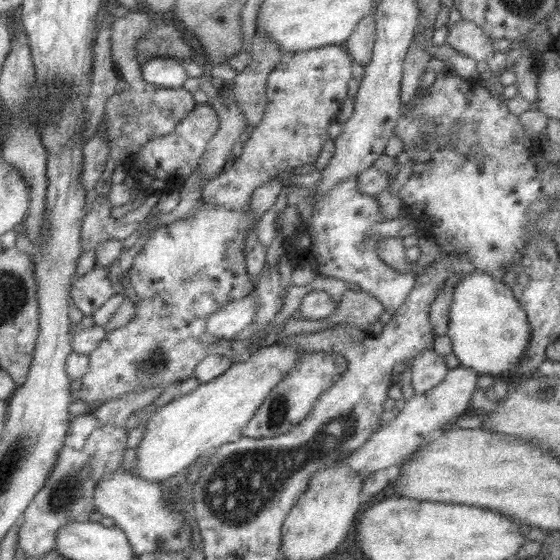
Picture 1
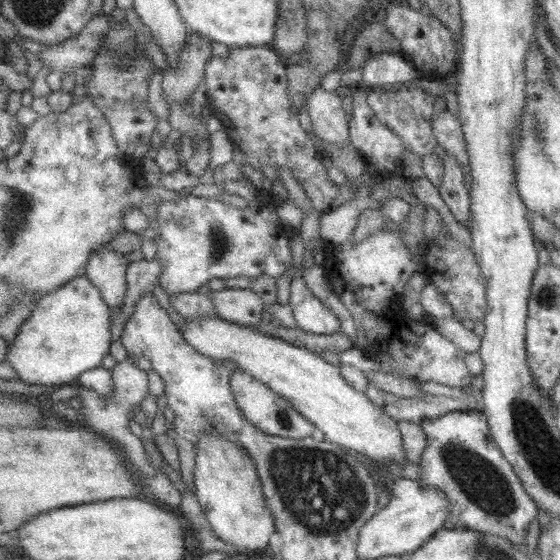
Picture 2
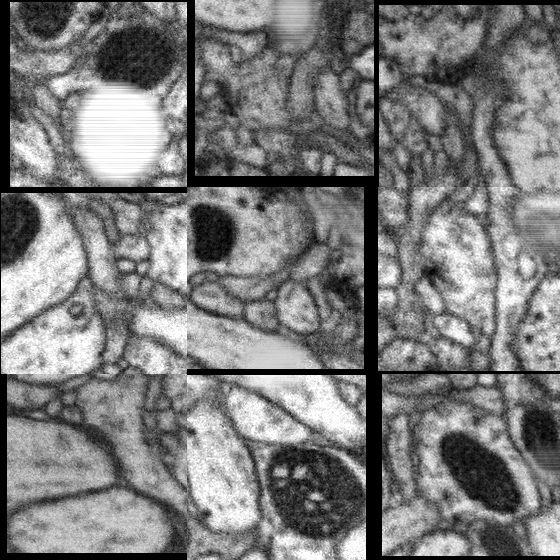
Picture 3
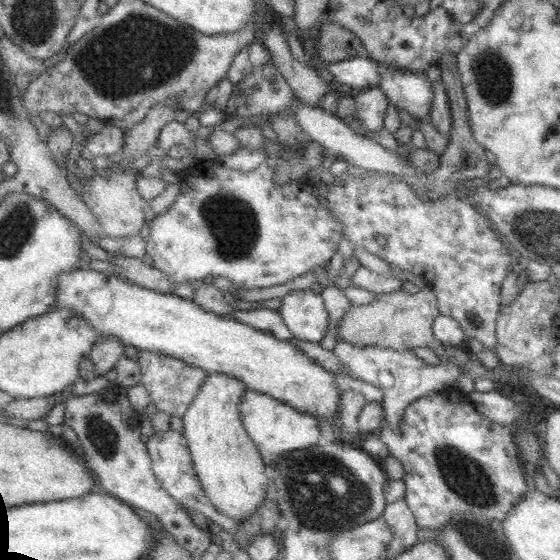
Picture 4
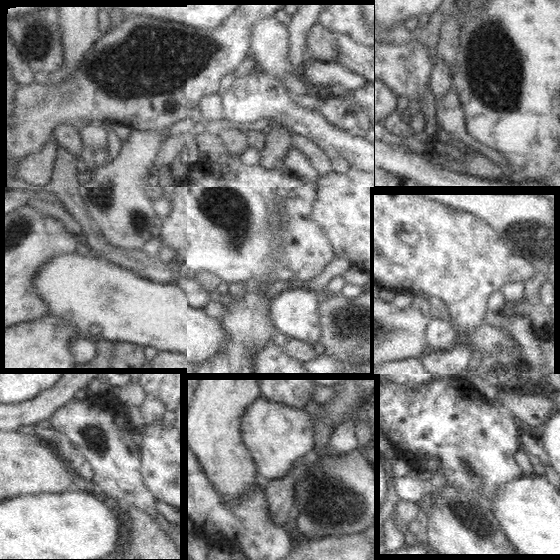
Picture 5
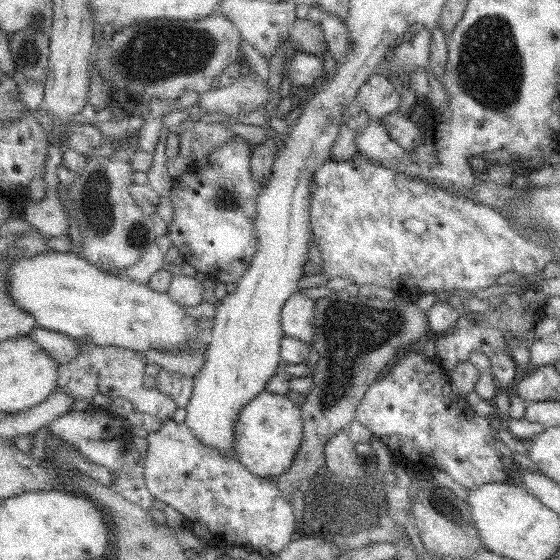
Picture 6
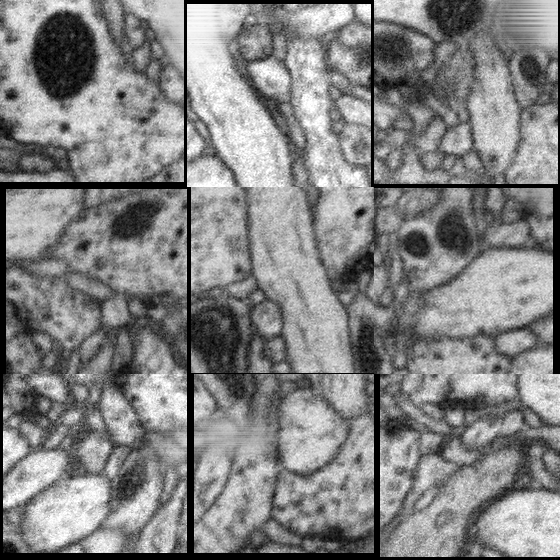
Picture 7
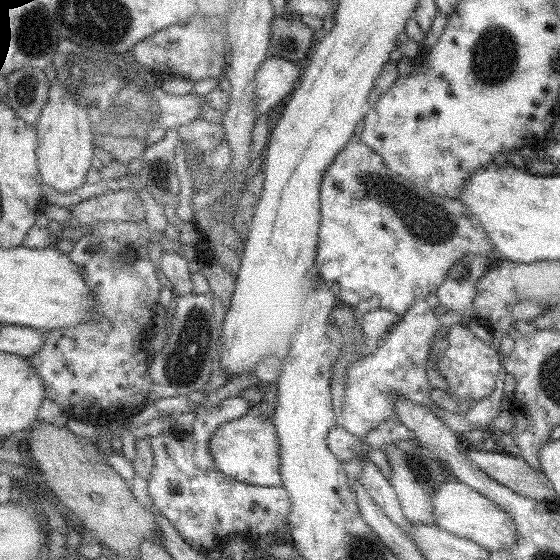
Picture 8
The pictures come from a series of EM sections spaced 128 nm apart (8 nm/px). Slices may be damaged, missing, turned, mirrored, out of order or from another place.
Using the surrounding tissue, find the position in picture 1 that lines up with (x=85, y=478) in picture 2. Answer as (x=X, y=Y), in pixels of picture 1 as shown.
(x=474, y=478)

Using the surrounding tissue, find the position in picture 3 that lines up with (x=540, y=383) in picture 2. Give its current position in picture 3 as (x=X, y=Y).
(x=548, y=379)

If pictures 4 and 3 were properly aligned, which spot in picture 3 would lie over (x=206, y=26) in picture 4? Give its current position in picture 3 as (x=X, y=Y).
(x=214, y=15)

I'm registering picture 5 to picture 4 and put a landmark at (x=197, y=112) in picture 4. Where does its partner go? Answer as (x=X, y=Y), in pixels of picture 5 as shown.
(x=197, y=116)

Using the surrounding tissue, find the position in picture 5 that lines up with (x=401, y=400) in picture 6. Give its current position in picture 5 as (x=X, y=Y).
(x=408, y=393)

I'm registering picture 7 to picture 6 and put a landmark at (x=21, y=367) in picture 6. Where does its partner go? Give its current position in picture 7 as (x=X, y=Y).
(x=531, y=367)

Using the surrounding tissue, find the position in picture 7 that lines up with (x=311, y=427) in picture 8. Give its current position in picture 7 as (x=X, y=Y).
(x=255, y=420)

